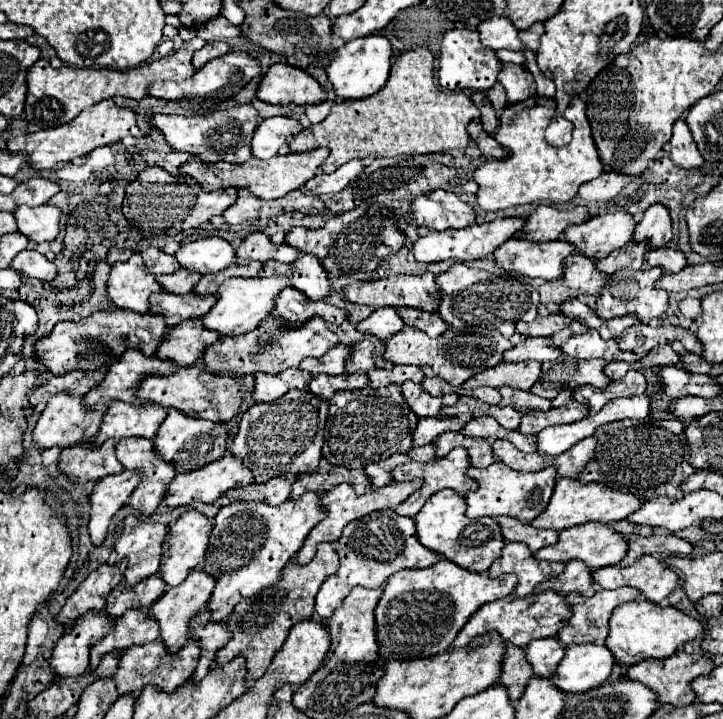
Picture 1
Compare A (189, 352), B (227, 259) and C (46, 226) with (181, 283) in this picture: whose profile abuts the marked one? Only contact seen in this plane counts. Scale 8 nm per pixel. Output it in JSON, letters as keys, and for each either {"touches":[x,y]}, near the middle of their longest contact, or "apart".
{"A":"apart","B":{"touches":[191,270]},"C":"apart"}

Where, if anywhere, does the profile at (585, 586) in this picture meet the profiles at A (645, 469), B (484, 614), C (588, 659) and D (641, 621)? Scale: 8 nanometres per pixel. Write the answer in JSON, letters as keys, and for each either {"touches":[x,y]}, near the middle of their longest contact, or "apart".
{"A":"apart","B":{"touches":[550,589]},"C":"apart","D":"apart"}

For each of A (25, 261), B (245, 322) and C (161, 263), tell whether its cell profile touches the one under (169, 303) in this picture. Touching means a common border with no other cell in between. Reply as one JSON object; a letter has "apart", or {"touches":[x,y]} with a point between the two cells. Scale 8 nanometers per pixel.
{"A":"apart","B":{"touches":[213,305]},"C":"apart"}

